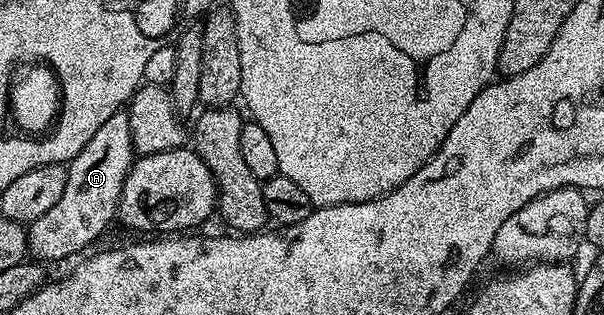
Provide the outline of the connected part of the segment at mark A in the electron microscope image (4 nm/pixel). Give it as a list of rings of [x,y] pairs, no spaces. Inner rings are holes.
[[[121,109],[108,116],[106,123],[96,131],[96,136],[92,136],[92,140],[88,140],[88,144],[84,144],[81,152],[66,166],[68,184],[64,184],[64,196],[60,196],[55,206],[44,212],[40,220],[29,223],[26,231],[29,257],[51,264],[89,251],[89,246],[109,228],[110,221],[115,221],[120,192],[135,157],[128,116],[126,110]]]

